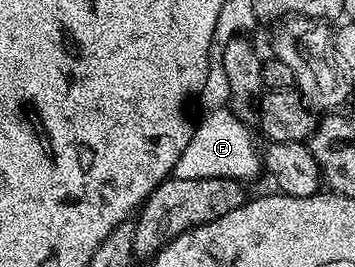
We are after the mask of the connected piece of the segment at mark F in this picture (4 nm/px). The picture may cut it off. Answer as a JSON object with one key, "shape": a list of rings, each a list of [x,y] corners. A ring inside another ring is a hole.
{"shape":[[[222,74],[211,77],[208,97],[204,104],[208,109],[201,120],[195,121],[192,137],[182,150],[182,158],[178,158],[176,171],[178,178],[230,178],[241,182],[249,182],[262,172],[262,156],[252,145],[252,136],[248,133],[249,125],[232,115],[231,107],[226,104],[226,78]]]}

